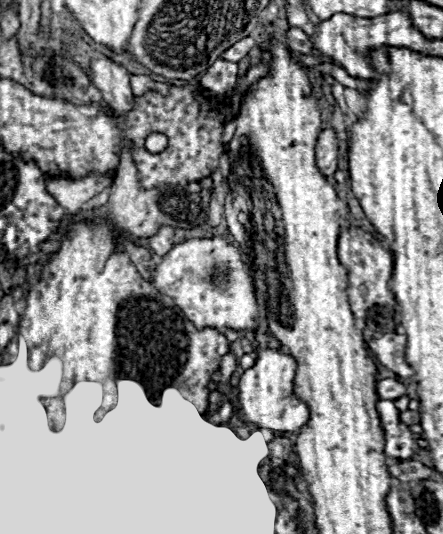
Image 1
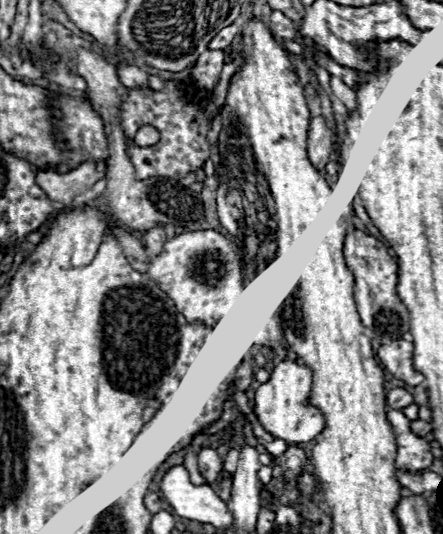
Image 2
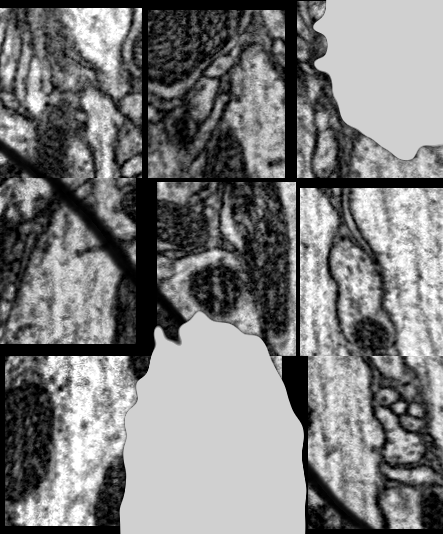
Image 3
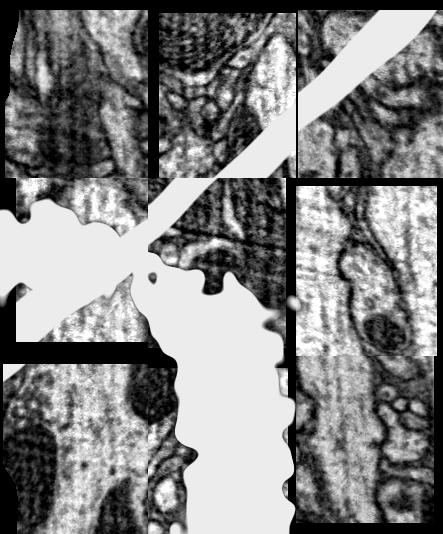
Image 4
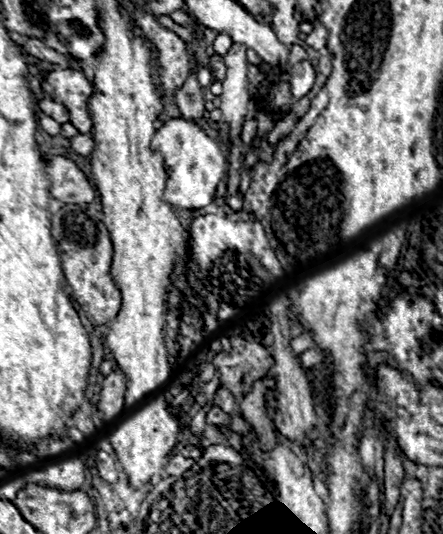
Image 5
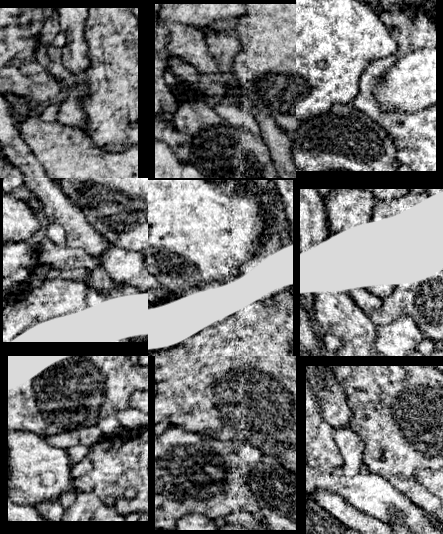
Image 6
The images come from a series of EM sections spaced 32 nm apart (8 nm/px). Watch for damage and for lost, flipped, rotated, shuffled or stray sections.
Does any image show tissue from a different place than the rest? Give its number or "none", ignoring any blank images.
6

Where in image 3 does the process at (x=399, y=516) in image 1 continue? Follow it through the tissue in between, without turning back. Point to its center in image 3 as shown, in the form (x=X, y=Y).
(x=402, y=504)

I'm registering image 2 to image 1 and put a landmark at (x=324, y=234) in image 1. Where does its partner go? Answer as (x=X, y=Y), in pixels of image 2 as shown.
(x=331, y=240)

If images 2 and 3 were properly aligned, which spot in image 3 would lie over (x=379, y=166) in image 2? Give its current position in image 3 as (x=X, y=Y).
(x=366, y=166)

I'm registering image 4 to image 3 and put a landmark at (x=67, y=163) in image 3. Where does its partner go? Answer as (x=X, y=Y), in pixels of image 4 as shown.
(x=79, y=140)

